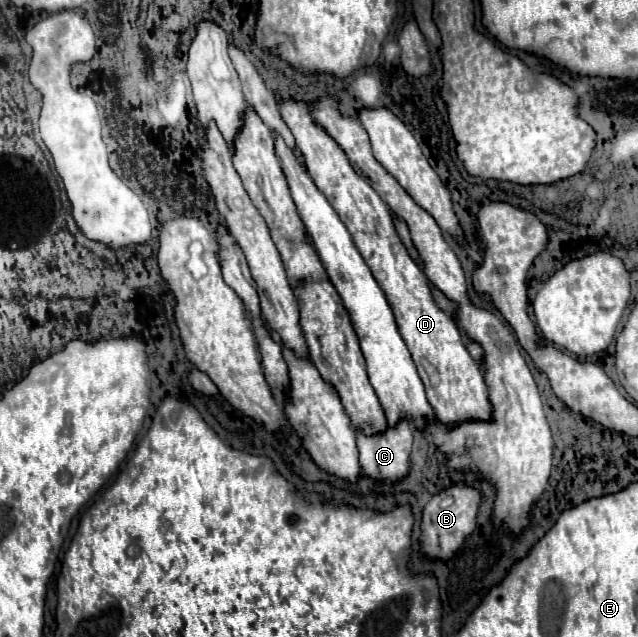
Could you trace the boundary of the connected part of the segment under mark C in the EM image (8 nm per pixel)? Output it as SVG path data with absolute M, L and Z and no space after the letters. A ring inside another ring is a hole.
M399 420L395 426L387 426L387 430L379 434L365 434L357 430L363 474L385 482L395 482L407 476L411 444L413 436L407 420Z

